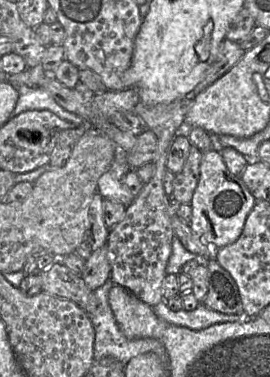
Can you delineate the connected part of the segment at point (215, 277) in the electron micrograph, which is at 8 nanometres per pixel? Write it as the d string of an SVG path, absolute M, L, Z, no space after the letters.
M214 258L207 260L208 292L200 303L223 314L244 313L237 285Z

